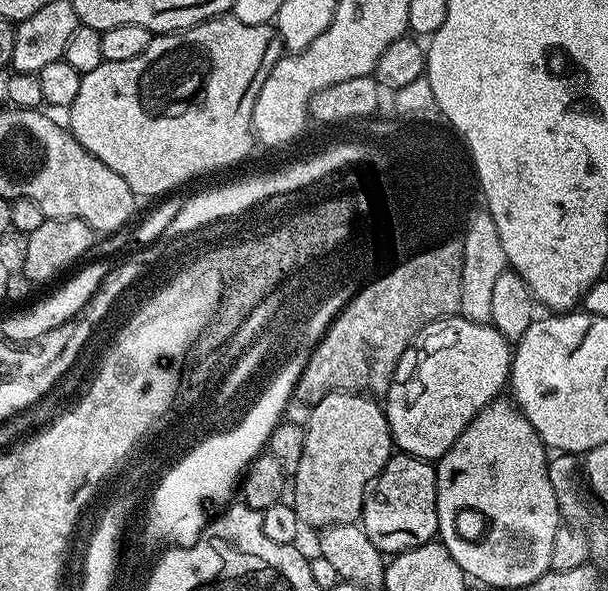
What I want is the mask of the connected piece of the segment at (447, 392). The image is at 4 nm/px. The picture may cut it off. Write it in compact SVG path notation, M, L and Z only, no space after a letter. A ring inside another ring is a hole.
M458 313L425 325L425 329L421 329L415 338L413 347L419 352L415 356L412 354L396 369L395 380L385 396L387 424L391 430L391 442L402 454L437 461L455 444L457 437L461 437L473 417L504 394L511 378L513 347L490 323L469 321Z

